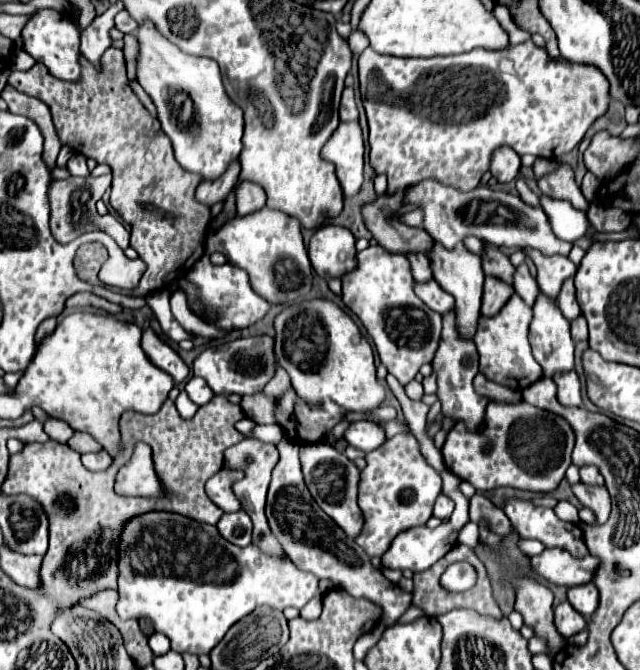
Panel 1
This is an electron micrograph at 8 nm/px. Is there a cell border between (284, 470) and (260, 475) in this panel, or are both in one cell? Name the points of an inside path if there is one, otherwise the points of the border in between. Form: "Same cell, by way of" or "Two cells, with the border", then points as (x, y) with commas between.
Two cells, with the border (277, 444), (280, 459), (273, 469), (272, 479), (268, 488), (266, 516), (271, 533), (279, 541), (285, 552)

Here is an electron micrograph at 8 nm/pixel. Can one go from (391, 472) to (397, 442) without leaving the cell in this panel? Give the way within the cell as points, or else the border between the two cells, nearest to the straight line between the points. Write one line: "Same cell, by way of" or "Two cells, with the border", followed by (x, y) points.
Same cell, by way of (388, 468)

